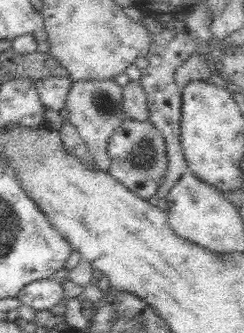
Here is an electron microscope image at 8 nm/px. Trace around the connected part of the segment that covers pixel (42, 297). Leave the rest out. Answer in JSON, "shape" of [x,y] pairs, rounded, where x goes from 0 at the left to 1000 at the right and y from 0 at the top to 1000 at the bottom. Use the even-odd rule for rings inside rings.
{"shape":[[[213,835],[135,844],[70,880],[70,895],[82,910],[131,922],[139,934],[201,931],[258,895],[258,859]]]}

